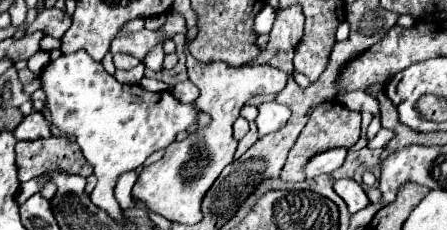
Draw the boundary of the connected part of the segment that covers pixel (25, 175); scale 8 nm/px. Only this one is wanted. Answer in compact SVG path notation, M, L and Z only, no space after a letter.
M62 135L36 141L18 141L16 165L20 181L30 181L44 171L54 171L58 167L66 173L78 173L82 177L92 175L92 167L86 163L78 143Z

